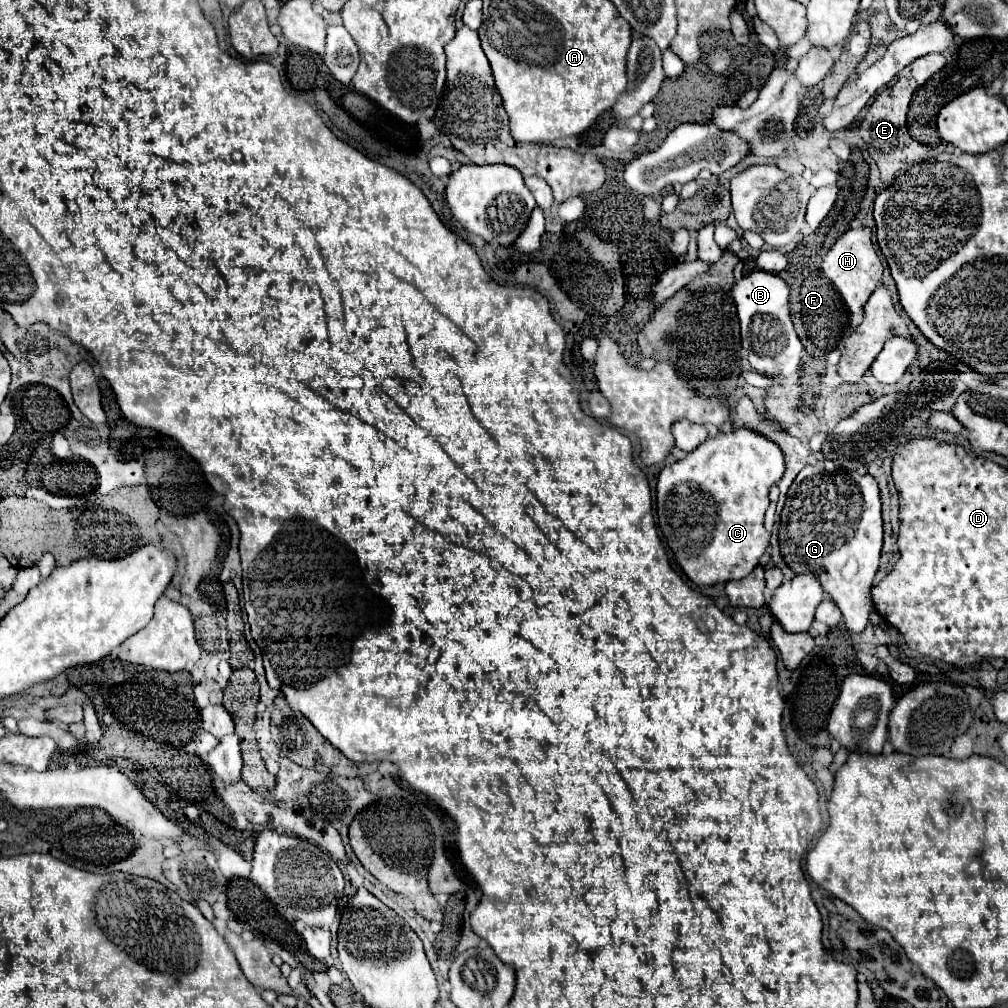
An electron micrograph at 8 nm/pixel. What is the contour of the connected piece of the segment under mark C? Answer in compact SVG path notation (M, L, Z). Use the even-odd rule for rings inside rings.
M742 427L706 439L682 461L666 465L656 485L658 527L682 573L694 585L716 585L746 577L768 547L764 513L768 489L780 481L784 457L776 443Z

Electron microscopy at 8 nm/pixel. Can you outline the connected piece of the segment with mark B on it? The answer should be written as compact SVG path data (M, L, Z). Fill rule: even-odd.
M754 271L746 275L744 279L736 281L732 285L732 299L738 305L738 319L742 327L742 347L748 353L748 361L752 369L758 373L774 373L774 361L776 369L784 369L784 377L794 377L802 365L804 345L798 339L790 309L788 309L788 285L782 277L766 271Z

